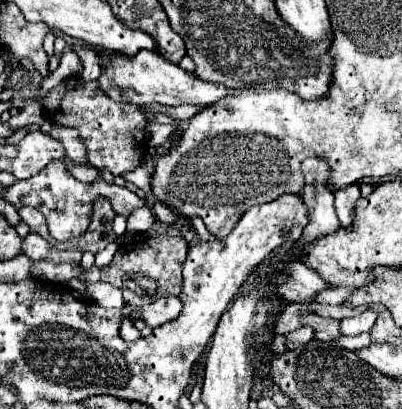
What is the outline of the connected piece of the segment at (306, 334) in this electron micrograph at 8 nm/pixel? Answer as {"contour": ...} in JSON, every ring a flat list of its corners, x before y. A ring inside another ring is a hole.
{"contour":[[301,327,301,329,297,329,297,331,293,331,293,333,289,333,289,335,287,335,289,349,291,349,291,343,293,343,295,347,299,347,299,345,309,343,313,337,315,337,315,331,313,331,311,327]]}

